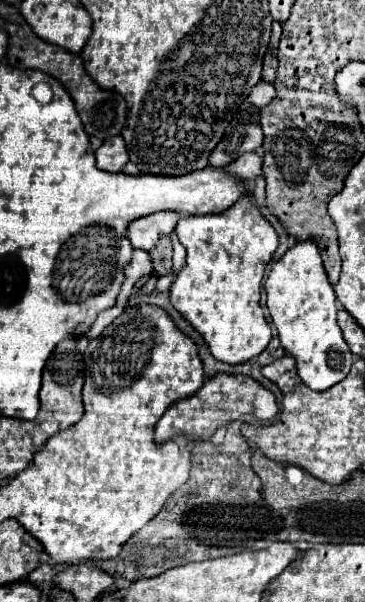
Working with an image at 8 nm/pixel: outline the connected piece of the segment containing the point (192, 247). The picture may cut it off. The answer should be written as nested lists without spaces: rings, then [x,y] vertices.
[[[245,193],[233,203],[233,207],[211,215],[187,215],[181,217],[175,229],[179,241],[187,249],[185,267],[179,271],[171,285],[171,303],[181,315],[205,337],[209,351],[215,359],[237,365],[259,355],[271,341],[271,329],[261,309],[261,281],[265,267],[269,265],[275,249],[279,247],[279,235],[273,225],[263,217],[261,209],[253,203],[253,195]]]

